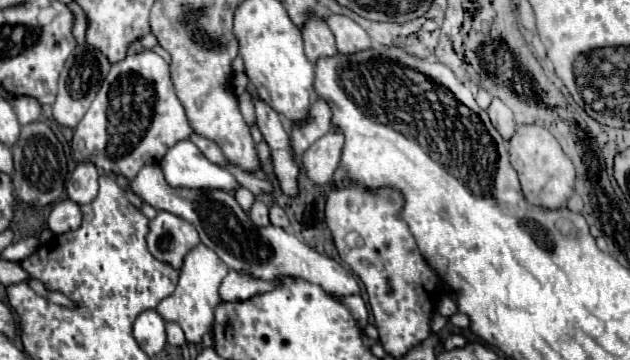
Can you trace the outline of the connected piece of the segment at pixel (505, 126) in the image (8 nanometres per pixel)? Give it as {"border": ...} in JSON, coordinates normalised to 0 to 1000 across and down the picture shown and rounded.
{"border":[[[783,272],[779,283],[779,300],[776,300],[776,328],[783,339],[783,350],[789,356],[789,367],[808,389],[814,383],[814,361],[821,361],[821,344],[817,344],[817,328],[814,328],[814,311],[789,272]]]}

